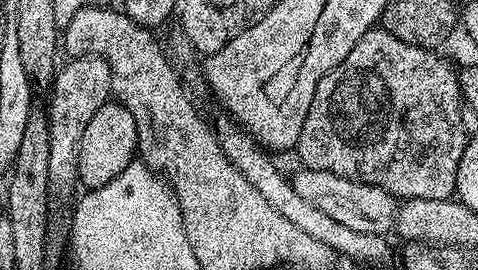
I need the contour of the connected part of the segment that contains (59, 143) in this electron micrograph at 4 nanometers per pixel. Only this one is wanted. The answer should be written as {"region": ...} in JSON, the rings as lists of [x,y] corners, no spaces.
{"region":[[[81,55],[58,68],[51,86],[53,99],[49,103],[49,158],[45,165],[49,169],[76,170],[79,147],[83,143],[83,131],[95,111],[110,100],[113,91],[111,67],[100,55]]]}

